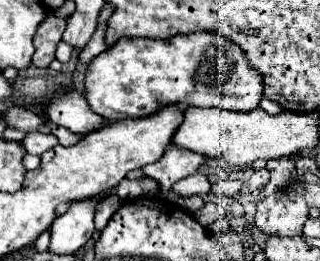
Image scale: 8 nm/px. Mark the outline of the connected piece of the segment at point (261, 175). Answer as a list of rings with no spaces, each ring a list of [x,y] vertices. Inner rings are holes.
[[[259,168],[259,170],[253,172],[251,180],[247,182],[247,188],[249,188],[249,192],[253,192],[257,188],[263,188],[267,182],[269,182],[269,170],[267,168]]]

